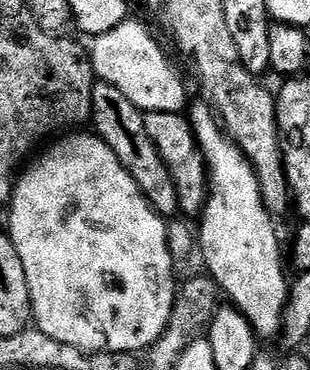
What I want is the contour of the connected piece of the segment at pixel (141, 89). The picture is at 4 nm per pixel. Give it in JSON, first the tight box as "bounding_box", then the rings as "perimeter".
{"bounding_box":[90,22,189,114],"perimeter":[[[123,22],[118,24],[118,28],[91,39],[90,57],[92,71],[96,73],[97,79],[118,88],[118,92],[122,92],[122,96],[126,96],[126,100],[130,100],[130,104],[134,104],[139,110],[148,114],[179,114],[185,109],[184,105],[189,105],[183,76],[176,71],[175,64],[160,47],[159,40],[140,22]]]}

